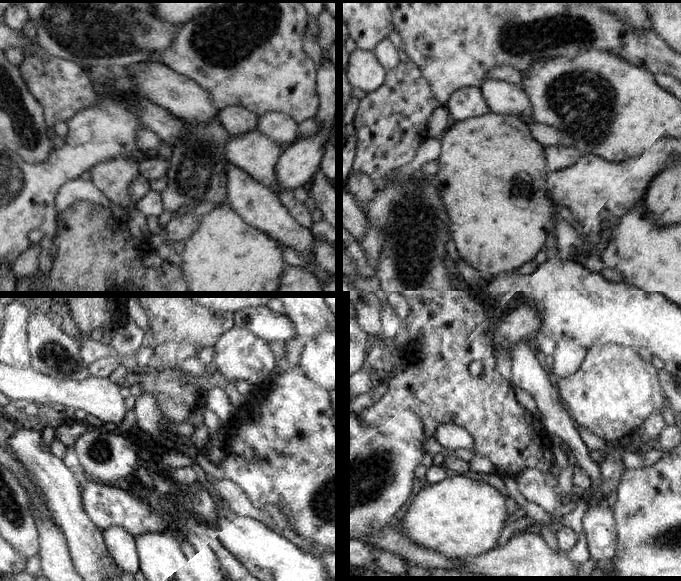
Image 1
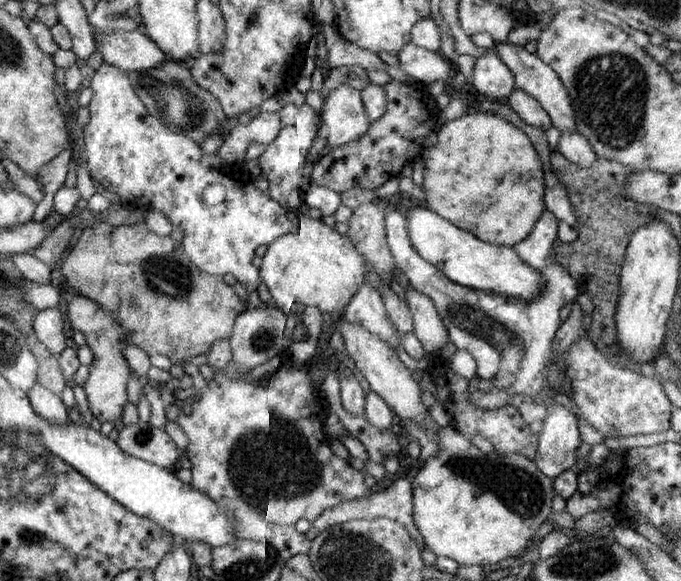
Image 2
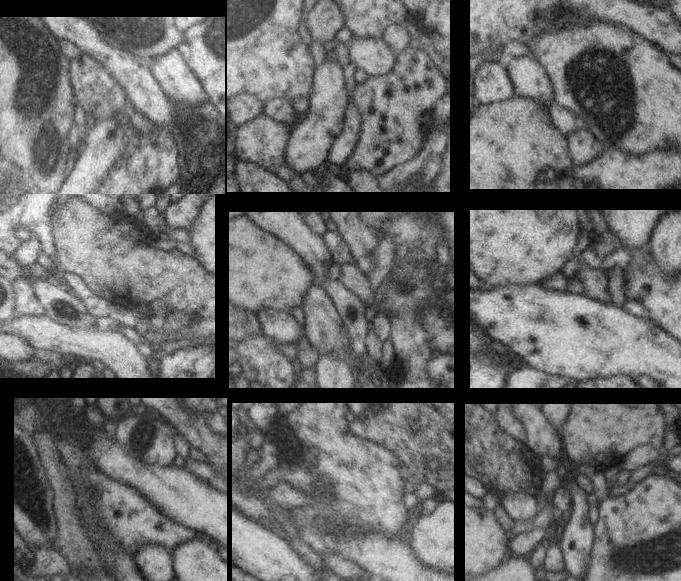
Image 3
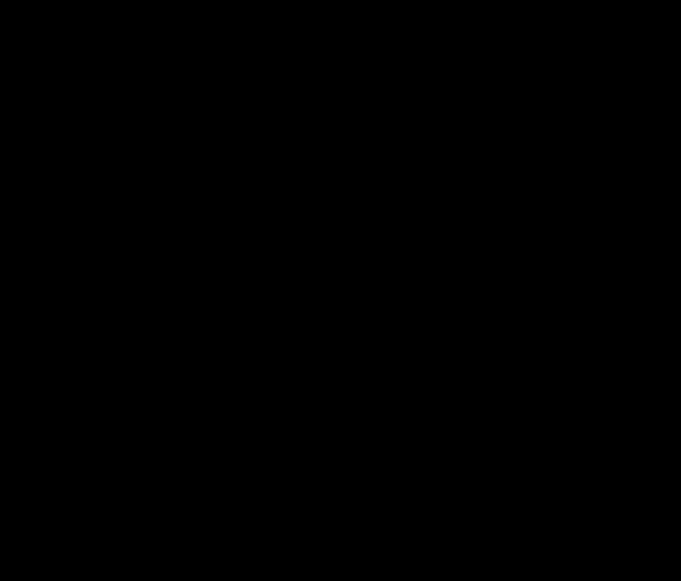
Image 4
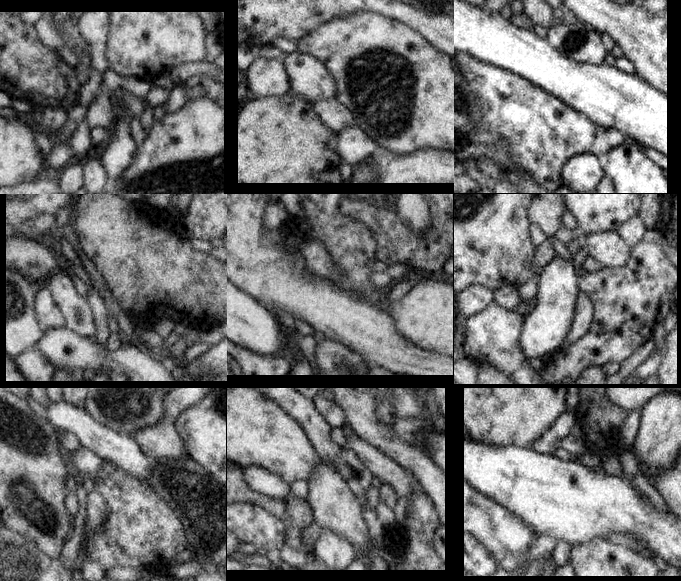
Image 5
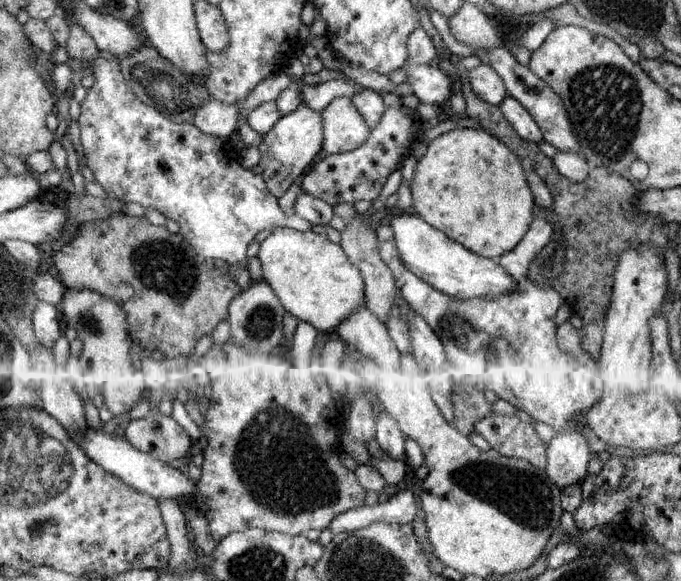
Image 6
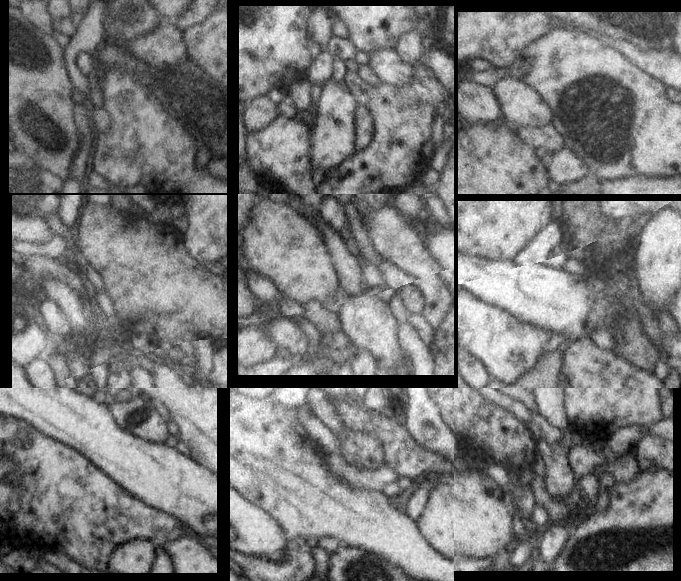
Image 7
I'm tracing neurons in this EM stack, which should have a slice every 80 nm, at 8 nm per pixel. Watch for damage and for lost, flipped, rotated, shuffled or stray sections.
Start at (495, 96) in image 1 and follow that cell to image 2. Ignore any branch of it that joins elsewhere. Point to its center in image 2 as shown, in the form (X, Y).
(531, 74)

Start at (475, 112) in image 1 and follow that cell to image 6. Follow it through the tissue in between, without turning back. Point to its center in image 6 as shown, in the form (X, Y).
(486, 84)

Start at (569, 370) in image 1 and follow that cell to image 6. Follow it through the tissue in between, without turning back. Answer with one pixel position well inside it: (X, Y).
(568, 455)

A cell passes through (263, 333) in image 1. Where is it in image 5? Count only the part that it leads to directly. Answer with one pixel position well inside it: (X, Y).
(260, 479)

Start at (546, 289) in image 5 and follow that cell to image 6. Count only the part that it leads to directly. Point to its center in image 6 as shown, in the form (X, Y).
(344, 129)

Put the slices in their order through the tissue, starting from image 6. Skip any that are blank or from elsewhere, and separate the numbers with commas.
6, 2, 7, 5, 3, 1

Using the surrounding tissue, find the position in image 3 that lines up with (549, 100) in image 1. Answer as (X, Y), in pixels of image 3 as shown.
(567, 80)

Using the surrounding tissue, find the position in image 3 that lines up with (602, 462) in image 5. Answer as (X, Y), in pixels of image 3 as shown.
(611, 297)

